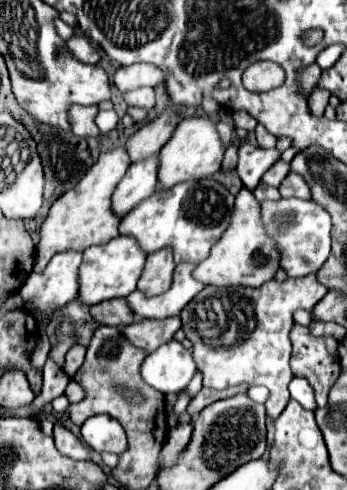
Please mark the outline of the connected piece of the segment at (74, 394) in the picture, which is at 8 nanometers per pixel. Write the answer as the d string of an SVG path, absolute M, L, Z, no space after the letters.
M71 380L67 384L67 390L65 390L65 396L69 398L69 402L81 402L85 398L85 390L81 384L77 384L75 380Z

